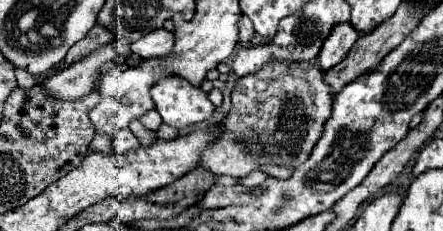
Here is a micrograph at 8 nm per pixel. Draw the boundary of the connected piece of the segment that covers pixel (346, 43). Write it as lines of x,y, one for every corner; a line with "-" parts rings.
339,22
339,26
331,30
331,34
327,36
327,42
323,42
321,46
321,52
319,52
321,68
329,70
335,64
339,64
347,56
347,52
351,50
357,38
359,38
359,32
351,26
351,22

